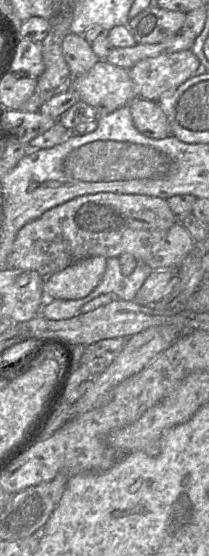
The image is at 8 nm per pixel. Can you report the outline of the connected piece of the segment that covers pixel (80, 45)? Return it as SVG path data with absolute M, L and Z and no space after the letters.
M72 32L64 38L62 52L74 77L87 73L99 60L83 35Z

